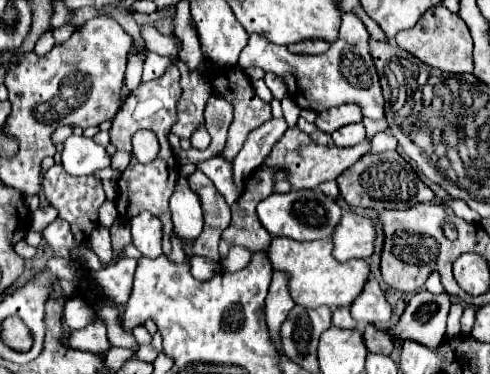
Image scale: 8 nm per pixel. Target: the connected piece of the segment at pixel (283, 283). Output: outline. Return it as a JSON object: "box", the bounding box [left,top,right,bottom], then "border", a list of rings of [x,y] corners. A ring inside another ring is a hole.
{"box":[265,270,295,352],"border":[[[273,270],[271,286],[269,286],[269,296],[265,300],[265,310],[267,310],[267,324],[271,330],[271,338],[281,352],[281,340],[279,340],[279,328],[283,320],[287,318],[289,310],[295,306],[291,294],[289,294],[289,276],[285,272]]]}

